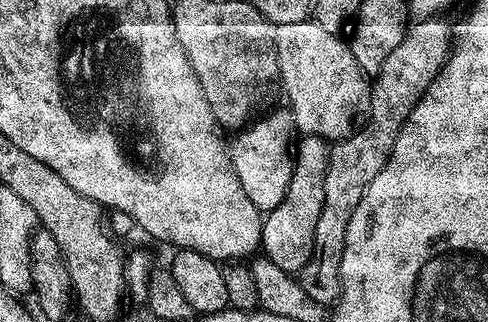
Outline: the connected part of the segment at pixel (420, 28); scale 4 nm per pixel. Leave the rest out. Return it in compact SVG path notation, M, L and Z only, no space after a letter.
M435 17L413 21L402 44L386 56L379 73L374 76L372 103L366 121L348 138L339 139L328 151L326 168L326 196L322 200L322 216L318 216L318 228L314 228L314 248L306 265L298 275L304 292L318 304L333 305L339 301L341 292L340 269L342 252L346 248L346 228L350 228L350 216L358 208L358 200L366 192L370 180L382 172L391 156L398 132L408 123L410 112L422 100L430 84L450 57L448 34Z

